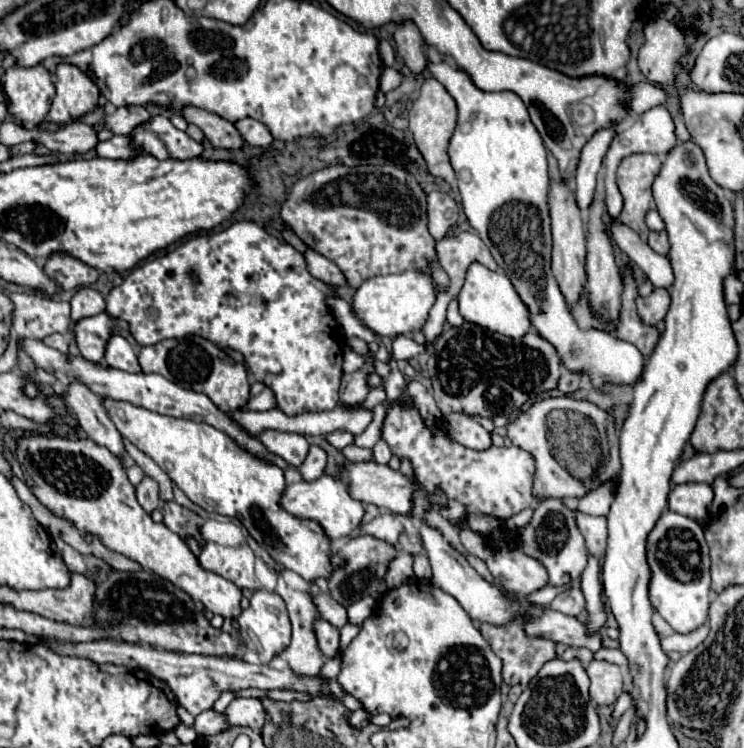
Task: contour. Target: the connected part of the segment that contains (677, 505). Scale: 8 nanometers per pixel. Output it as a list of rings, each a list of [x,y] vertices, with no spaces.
[[[684,483],[672,489],[670,509],[690,519],[704,519],[708,517],[708,505],[712,499],[714,489],[710,483]]]

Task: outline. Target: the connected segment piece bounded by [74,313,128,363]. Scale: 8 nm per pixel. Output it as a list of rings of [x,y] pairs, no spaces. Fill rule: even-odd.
[[[108,313],[94,315],[90,319],[80,319],[74,331],[76,331],[76,343],[82,357],[94,363],[104,363],[106,345],[110,337],[120,329],[128,329],[128,323],[124,319],[110,317]]]

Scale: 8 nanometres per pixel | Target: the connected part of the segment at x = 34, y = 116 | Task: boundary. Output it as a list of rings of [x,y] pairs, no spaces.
[[[44,65],[38,67],[10,67],[4,75],[4,93],[12,115],[24,129],[36,129],[50,111],[54,85]]]

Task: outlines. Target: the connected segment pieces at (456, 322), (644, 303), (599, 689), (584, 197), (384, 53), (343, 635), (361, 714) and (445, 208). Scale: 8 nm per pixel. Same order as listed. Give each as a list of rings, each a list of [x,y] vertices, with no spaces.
[[[452,299],[450,305],[448,305],[448,313],[446,313],[446,321],[450,323],[450,327],[460,327],[464,323],[462,315],[458,313],[458,301]]]
[[[654,289],[654,293],[650,297],[636,299],[638,317],[646,325],[656,325],[660,321],[660,317],[666,315],[668,307],[670,307],[670,295],[666,289]]]
[[[592,661],[586,671],[590,677],[590,697],[598,705],[612,705],[624,693],[624,677],[618,665]]]
[[[608,125],[600,131],[594,133],[594,137],[584,145],[580,163],[578,163],[578,173],[576,173],[576,203],[580,209],[588,209],[594,201],[594,191],[598,183],[598,171],[602,167],[602,159],[616,137],[614,125]]]
[[[382,41],[380,43],[380,47],[378,47],[378,51],[380,51],[380,57],[382,57],[382,61],[384,61],[384,65],[386,67],[392,67],[394,65],[394,47],[388,43],[388,41]]]
[[[348,623],[346,627],[342,627],[340,631],[340,651],[360,633],[360,625],[354,625],[354,623]]]
[[[364,709],[350,711],[350,713],[348,713],[348,723],[350,723],[350,727],[354,727],[356,731],[362,731],[362,729],[370,723],[370,715],[368,715]]]
[[[432,191],[428,195],[428,231],[434,241],[446,237],[446,233],[458,221],[458,205],[456,201],[440,191]]]

